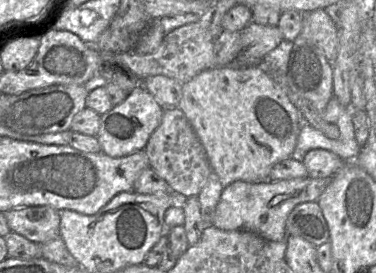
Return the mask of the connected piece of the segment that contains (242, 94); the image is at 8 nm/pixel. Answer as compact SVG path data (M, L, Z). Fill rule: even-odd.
M260 64L252 66L216 66L208 68L182 84L182 98L178 104L200 143L223 187L235 181L261 183L270 181L271 169L291 158L304 120L289 100L286 92L271 78Z

